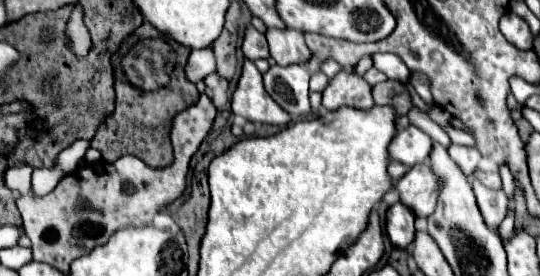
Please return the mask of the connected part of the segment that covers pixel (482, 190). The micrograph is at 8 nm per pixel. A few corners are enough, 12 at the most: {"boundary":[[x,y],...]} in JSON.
{"boundary":[[478,180],[472,188],[484,222],[496,230],[507,214],[508,196]]}

